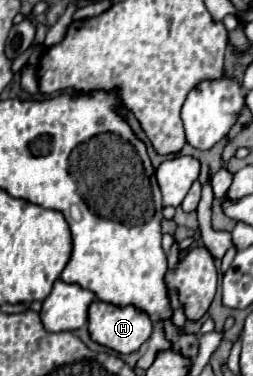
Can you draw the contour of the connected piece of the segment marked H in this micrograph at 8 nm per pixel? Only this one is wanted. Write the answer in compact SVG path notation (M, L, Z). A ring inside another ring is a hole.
M94 300L88 308L90 338L118 354L136 352L152 336L152 320L136 306L112 306Z

